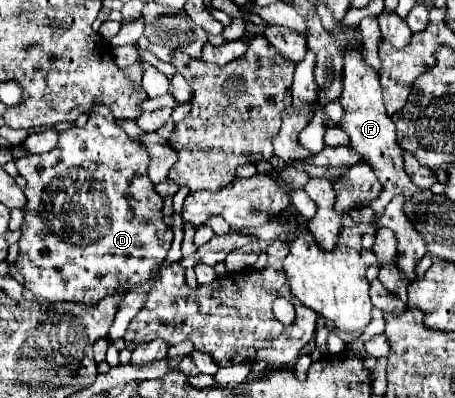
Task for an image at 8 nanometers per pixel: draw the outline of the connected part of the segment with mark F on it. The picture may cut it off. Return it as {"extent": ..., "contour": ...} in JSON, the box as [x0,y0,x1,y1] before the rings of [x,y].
{"extent":[340,49,416,213],"contour":[[[342,49],[342,53],[344,53],[344,73],[342,73],[344,93],[340,97],[340,103],[346,109],[346,117],[342,119],[340,127],[348,133],[348,137],[352,141],[352,147],[356,151],[360,151],[360,155],[364,155],[364,161],[372,163],[372,169],[376,171],[376,175],[380,179],[380,185],[384,185],[384,191],[380,193],[380,199],[376,199],[376,203],[370,203],[370,209],[374,213],[384,211],[384,207],[392,201],[394,195],[404,195],[406,203],[410,203],[410,199],[416,193],[412,187],[416,187],[416,185],[410,181],[410,177],[404,171],[404,163],[402,163],[404,149],[398,145],[396,125],[384,109],[382,87],[380,87],[378,75],[374,73],[374,69],[366,67],[362,63],[362,49],[358,49],[358,51]]]}

